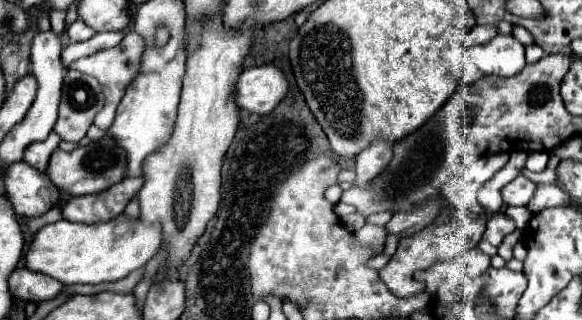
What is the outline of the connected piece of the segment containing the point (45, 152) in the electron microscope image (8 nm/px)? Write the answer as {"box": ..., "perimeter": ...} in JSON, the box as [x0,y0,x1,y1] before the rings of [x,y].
{"box":[24,132,60,172],"perimeter":[[[52,132],[46,140],[30,144],[28,150],[26,150],[26,154],[24,154],[24,160],[26,160],[30,166],[34,166],[36,170],[46,172],[48,160],[50,160],[52,152],[58,148],[58,144],[60,144],[60,138],[58,138],[58,134]]]}

